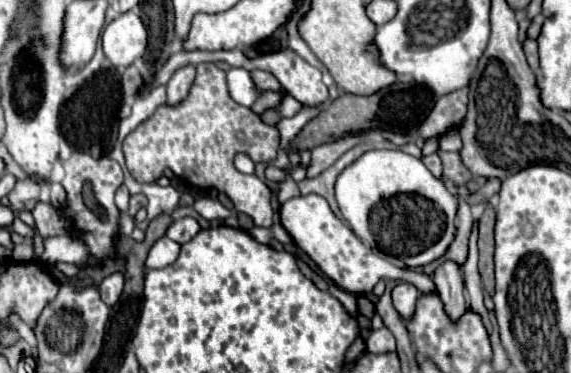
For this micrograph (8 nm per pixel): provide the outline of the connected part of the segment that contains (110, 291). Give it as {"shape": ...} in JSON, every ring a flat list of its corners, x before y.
{"shape":[[115,272,111,276,107,276,101,284,99,284,99,294,101,294,101,300,107,304,107,306,115,306,119,296,123,292,123,274]]}

